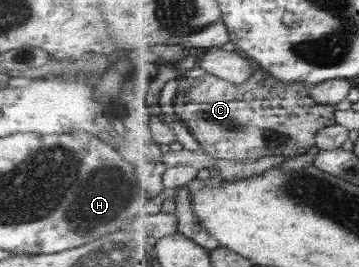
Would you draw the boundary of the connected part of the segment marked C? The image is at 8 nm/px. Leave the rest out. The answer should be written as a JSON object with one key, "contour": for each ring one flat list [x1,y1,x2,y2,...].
{"contour":[[258,67,254,76,242,85,235,85,212,74,204,74,189,80,191,86,184,93,168,95,174,115,185,123,190,134,198,140,203,151,214,159,230,161,258,161,266,155,282,155,286,158,306,155,316,146,320,129,337,122,337,109,332,105,318,104,308,95,306,83,280,83,276,77]]}

